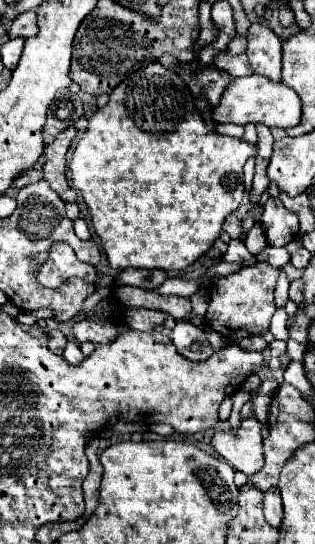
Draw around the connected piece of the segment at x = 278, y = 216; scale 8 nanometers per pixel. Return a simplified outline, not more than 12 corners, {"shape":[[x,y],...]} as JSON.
{"shape":[[279,199],[265,203],[261,227],[269,245],[297,237],[299,217]]}

